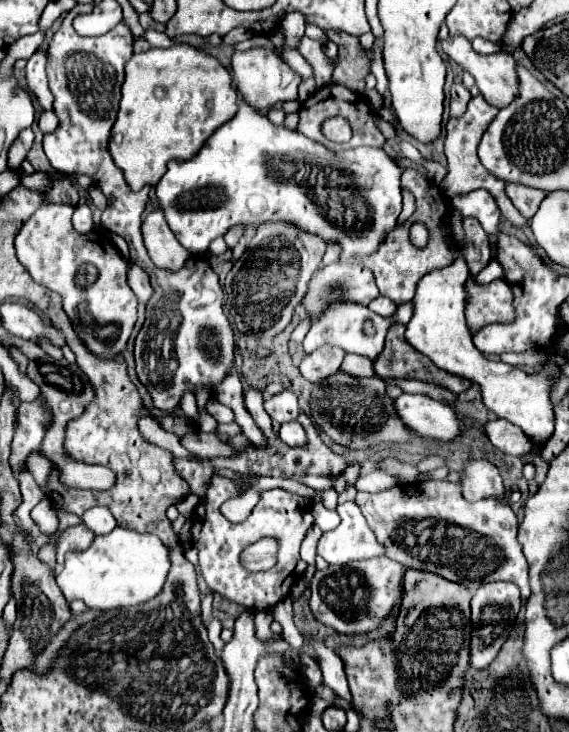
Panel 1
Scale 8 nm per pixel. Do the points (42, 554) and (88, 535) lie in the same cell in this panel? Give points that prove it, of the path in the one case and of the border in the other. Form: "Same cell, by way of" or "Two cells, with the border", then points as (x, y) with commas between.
Two cells, with the border (42, 544), (52, 543), (54, 545), (58, 568)

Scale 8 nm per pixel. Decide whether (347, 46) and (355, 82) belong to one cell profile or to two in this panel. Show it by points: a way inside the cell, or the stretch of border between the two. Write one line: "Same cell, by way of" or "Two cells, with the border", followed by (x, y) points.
Same cell, by way of (351, 64)

